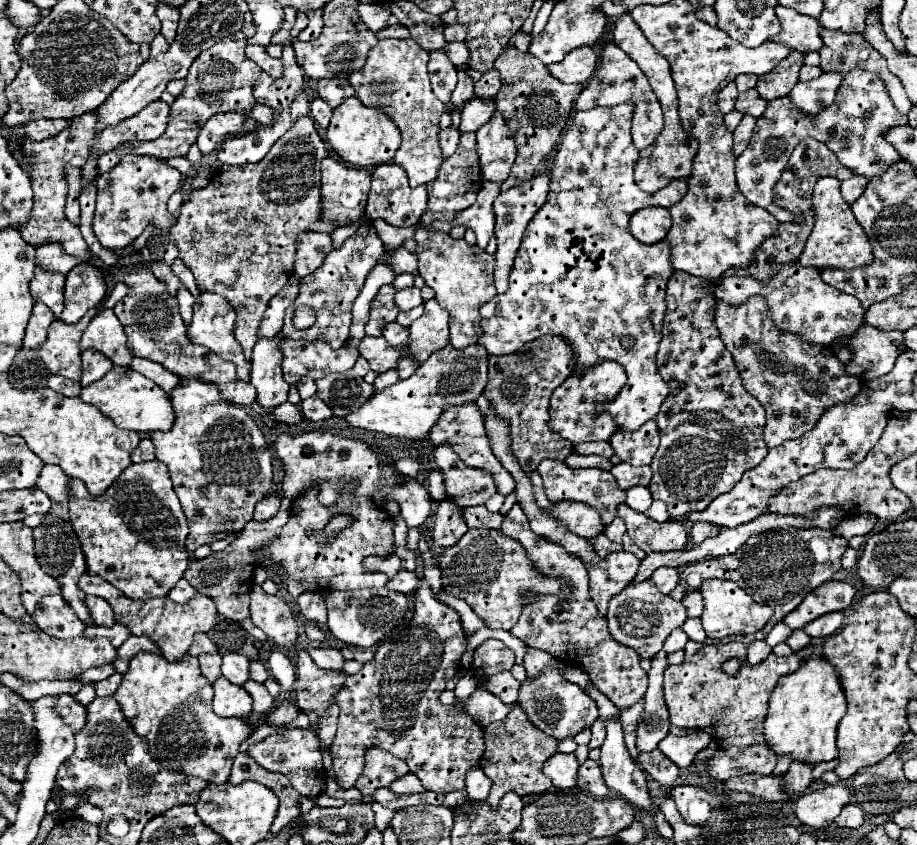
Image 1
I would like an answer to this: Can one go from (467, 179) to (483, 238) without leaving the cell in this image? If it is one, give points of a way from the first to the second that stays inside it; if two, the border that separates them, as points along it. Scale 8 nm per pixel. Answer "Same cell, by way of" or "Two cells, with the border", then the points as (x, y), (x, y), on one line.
Two cells, with the border (453, 221), (454, 216), (458, 211), (471, 207), (476, 202), (483, 180)

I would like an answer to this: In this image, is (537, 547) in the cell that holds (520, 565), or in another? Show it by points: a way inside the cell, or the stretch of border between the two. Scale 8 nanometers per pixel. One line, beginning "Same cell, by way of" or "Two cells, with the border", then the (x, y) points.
Two cells, with the border (517, 541), (520, 542), (526, 548), (526, 551), (528, 552), (528, 557), (532, 560), (532, 563), (536, 564), (537, 570), (540, 570), (541, 572)

